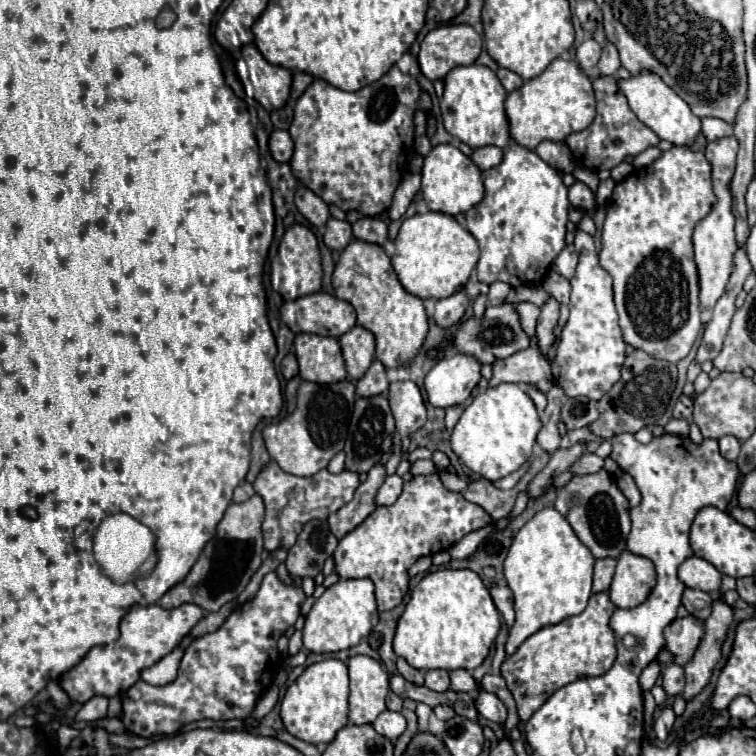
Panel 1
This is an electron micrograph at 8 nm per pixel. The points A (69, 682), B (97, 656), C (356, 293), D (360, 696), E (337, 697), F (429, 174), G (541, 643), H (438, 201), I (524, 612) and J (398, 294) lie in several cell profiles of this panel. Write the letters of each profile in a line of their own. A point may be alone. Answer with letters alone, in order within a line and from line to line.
A B
C J
D
E
F H
G
I

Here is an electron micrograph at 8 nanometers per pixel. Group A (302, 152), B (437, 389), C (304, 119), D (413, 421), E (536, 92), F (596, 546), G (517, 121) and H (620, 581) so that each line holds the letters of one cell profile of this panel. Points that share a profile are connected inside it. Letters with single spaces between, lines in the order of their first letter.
A C
B
D
E G
F
H

